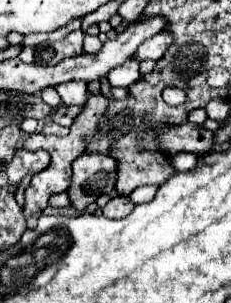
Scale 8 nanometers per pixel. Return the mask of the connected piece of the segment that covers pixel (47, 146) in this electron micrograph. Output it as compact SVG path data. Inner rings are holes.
M89 95L89 101L85 105L85 109L77 115L77 119L73 121L71 125L71 131L69 135L65 137L55 137L55 135L43 135L43 133L33 133L25 139L23 147L25 149L45 149L49 155L51 155L51 163L45 171L37 173L33 179L31 179L31 185L25 189L25 205L23 205L23 211L25 211L25 219L27 219L27 227L37 227L37 219L39 219L39 211L43 207L47 207L47 201L51 195L55 193L63 193L69 189L69 177L71 177L71 163L85 153L89 141L93 141L93 137L97 135L97 123L99 123L99 117L105 113L109 101L105 99L105 95Z

